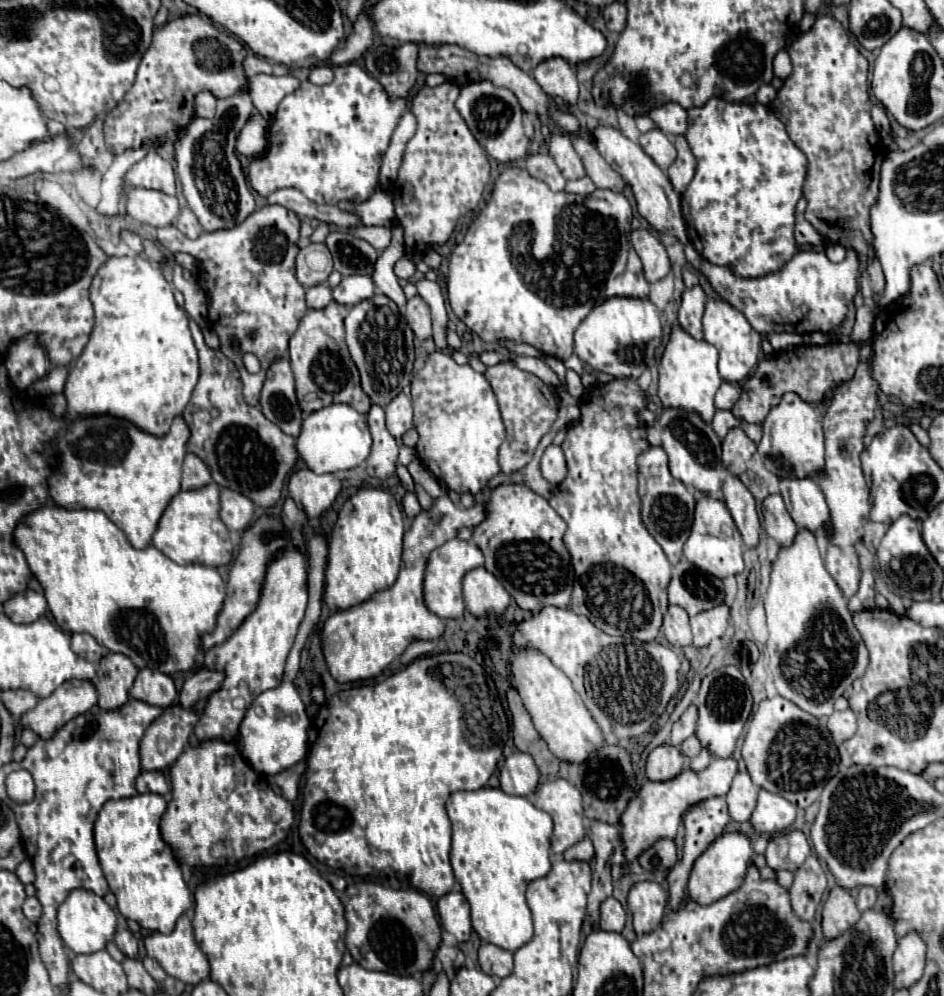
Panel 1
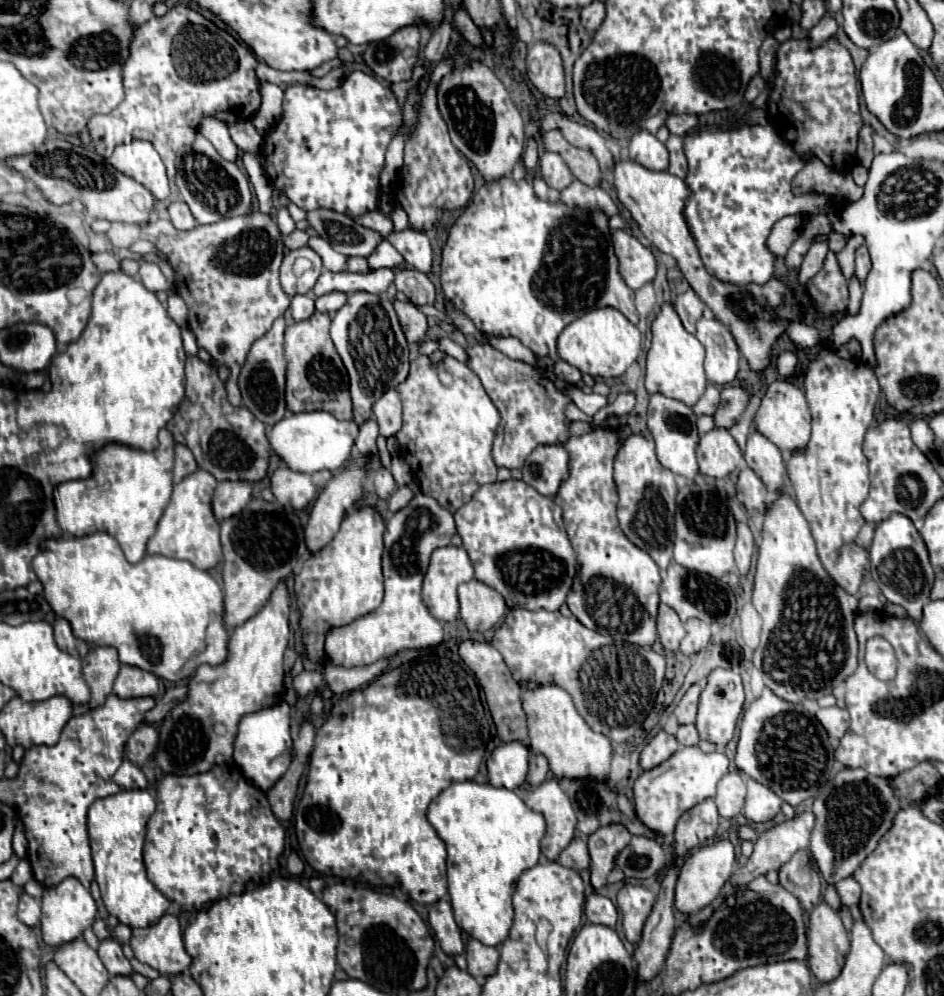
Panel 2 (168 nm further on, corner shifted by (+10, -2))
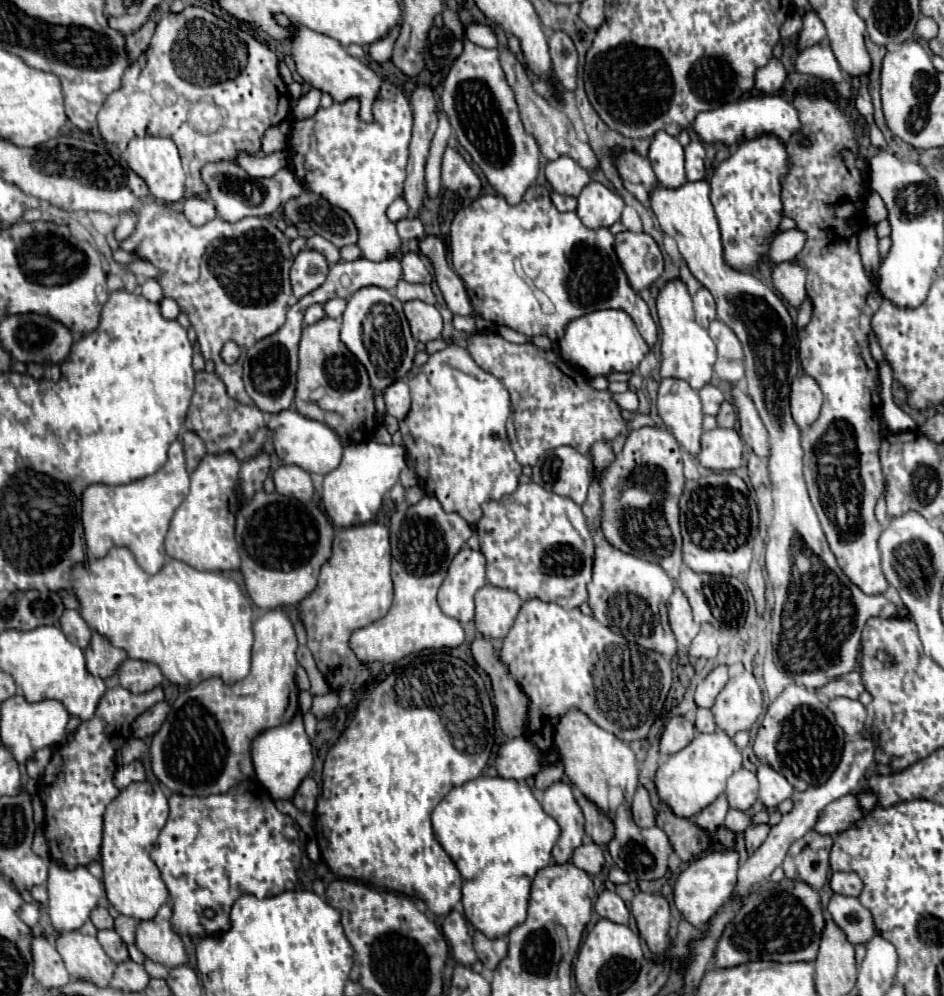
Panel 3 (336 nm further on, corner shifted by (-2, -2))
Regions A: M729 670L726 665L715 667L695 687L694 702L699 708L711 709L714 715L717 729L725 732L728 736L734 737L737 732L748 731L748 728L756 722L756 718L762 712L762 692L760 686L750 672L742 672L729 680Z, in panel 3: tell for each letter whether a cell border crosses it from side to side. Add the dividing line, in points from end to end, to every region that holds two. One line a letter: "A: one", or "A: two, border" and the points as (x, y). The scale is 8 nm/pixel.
A: two, border (728, 679), (718, 692), (711, 708)

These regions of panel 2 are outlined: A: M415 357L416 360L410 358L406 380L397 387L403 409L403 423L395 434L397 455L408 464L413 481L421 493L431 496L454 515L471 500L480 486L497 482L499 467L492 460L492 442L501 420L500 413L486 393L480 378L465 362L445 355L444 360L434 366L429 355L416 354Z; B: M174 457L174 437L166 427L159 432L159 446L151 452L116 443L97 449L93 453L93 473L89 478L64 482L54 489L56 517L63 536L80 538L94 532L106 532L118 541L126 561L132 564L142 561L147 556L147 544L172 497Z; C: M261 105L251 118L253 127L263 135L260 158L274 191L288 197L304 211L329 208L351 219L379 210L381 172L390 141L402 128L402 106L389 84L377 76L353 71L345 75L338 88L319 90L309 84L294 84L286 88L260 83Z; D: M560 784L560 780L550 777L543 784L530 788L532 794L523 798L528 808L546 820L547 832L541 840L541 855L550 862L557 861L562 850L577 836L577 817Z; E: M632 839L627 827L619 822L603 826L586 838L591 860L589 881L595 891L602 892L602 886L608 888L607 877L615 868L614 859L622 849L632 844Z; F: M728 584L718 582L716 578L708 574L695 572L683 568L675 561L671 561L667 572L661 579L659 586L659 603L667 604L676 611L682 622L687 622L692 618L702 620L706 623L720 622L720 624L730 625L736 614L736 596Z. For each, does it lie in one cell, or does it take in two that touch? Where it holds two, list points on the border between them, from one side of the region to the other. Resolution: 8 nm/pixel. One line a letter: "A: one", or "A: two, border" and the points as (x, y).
A: one
B: one
C: two, border (284, 88), (280, 116), (276, 123), (263, 135)
D: one
E: one
F: one

